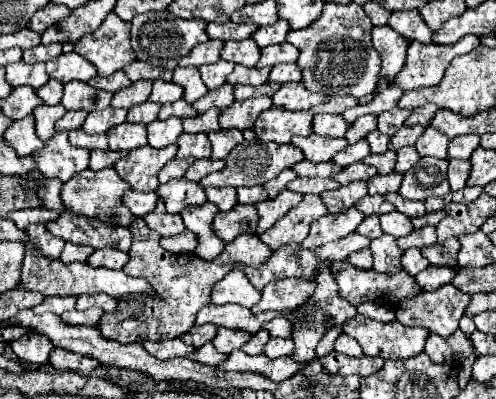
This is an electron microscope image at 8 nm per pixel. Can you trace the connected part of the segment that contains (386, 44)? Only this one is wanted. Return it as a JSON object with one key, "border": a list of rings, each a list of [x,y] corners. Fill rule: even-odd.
{"border":[[[375,26],[373,28],[373,46],[381,54],[381,72],[379,78],[385,78],[389,84],[397,76],[397,72],[405,64],[407,54],[407,38],[391,30],[389,26]]]}

